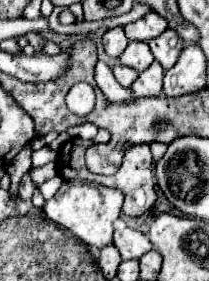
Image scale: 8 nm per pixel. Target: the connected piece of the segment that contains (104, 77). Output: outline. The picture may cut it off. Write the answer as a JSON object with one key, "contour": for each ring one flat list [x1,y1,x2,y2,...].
{"contour":[[98,61,98,63,96,63,94,81,96,81,96,85,100,87,100,91,102,91,110,101,114,101,114,103,126,103,126,101,132,99,130,91,128,91,128,89,122,89,122,87,116,83,116,79,114,79,114,75,112,75,112,69,110,69,104,61]]}

